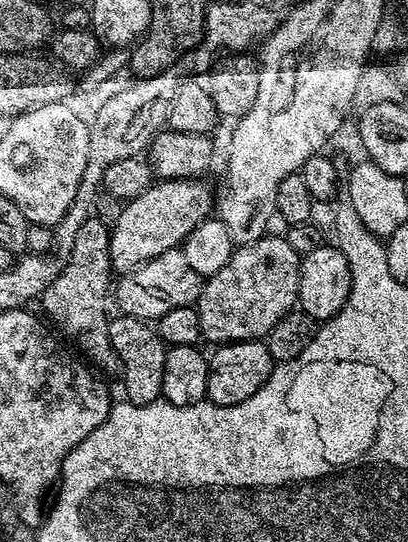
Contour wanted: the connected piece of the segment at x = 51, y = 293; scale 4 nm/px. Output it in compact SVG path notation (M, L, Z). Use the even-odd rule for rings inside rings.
M86 228L79 232L79 236L75 236L75 248L71 248L68 262L62 265L59 276L55 276L53 283L41 294L39 306L49 313L48 321L54 327L57 325L86 354L84 357L98 371L106 370L117 376L121 372L121 361L115 348L111 348L109 318L105 314L105 297L108 294L110 297L111 279L115 271L109 251L109 230L97 229L101 230Z

